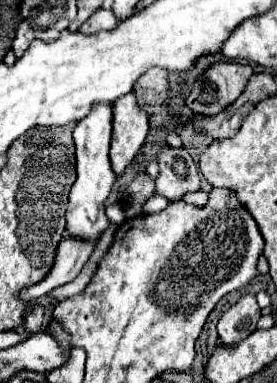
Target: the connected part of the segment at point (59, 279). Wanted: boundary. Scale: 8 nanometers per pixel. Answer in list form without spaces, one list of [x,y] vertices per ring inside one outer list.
[[[62,236],[62,242],[58,244],[54,266],[50,268],[50,274],[46,274],[46,278],[42,282],[20,290],[18,298],[24,302],[34,302],[36,298],[44,296],[46,292],[54,290],[56,286],[72,282],[80,274],[82,266],[86,264],[92,248],[94,248],[94,242],[82,242],[82,240],[74,242],[74,238]]]

